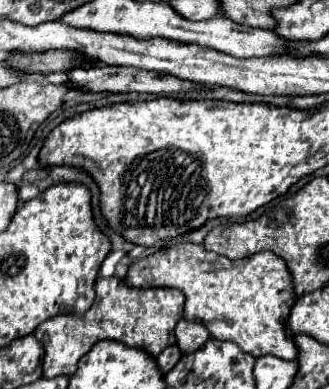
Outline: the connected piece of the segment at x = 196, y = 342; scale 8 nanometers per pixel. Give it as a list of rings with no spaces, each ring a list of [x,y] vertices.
[[[181,319],[177,325],[175,325],[175,337],[177,337],[177,347],[183,355],[191,353],[191,351],[197,351],[205,345],[205,341],[209,339],[209,333],[205,329],[203,323],[197,323],[197,321],[185,321]]]

